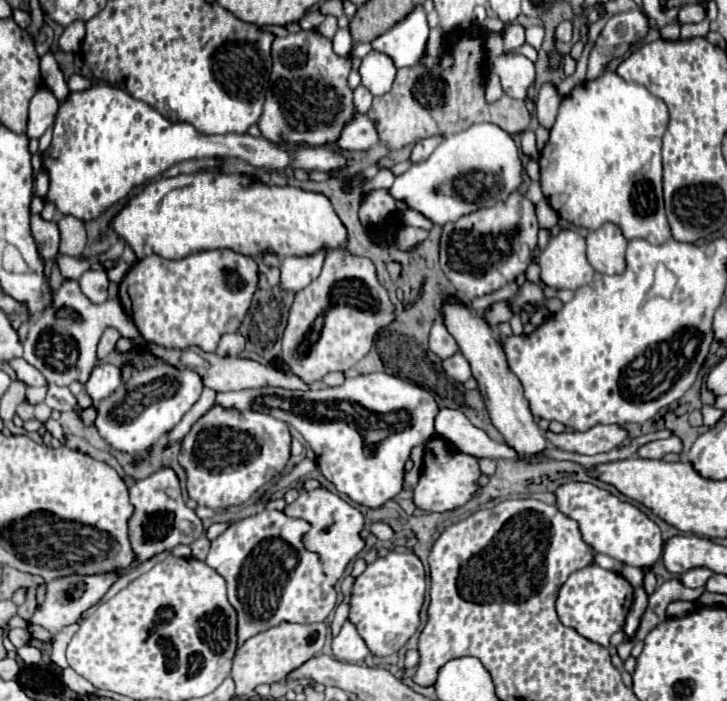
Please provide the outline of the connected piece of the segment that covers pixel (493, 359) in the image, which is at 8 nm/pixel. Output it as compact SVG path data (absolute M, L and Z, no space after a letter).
M444 305L444 321L450 335L456 339L462 355L470 363L472 377L478 381L478 389L482 393L490 419L494 427L504 435L506 445L510 445L518 453L518 459L540 459L542 451L546 449L546 437L532 419L520 381L508 369L500 335L466 305Z

